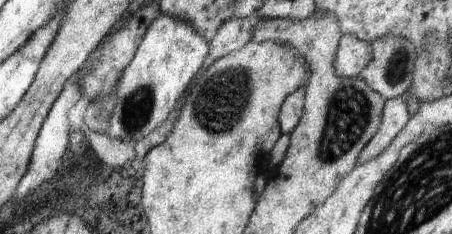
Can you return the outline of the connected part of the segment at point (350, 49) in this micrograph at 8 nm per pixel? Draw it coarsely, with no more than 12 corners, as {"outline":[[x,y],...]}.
{"outline":[[351,35],[339,38],[333,71],[357,77],[370,57],[367,42]]}

